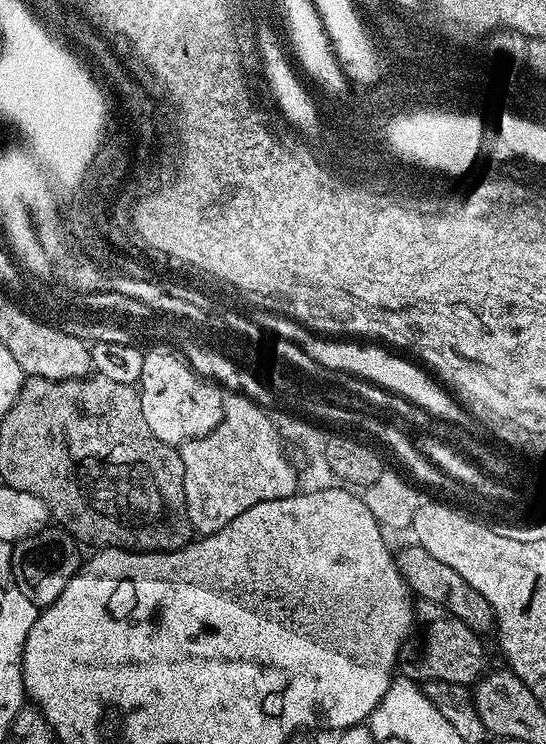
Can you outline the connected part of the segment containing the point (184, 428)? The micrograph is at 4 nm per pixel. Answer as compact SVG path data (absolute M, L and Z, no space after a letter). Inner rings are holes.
M175 347L158 348L152 350L152 356L144 355L138 391L142 402L142 418L146 418L146 426L154 430L154 438L167 444L179 446L197 440L210 434L222 422L222 406L226 395L224 389L219 384L198 375Z

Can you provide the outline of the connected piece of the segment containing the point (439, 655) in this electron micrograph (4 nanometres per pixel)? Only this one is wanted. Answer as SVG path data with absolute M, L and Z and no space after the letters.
M420 600L418 604L418 620L424 623L424 652L416 656L416 665L410 669L413 680L441 680L455 684L475 685L485 675L484 644L481 637L466 622L458 622L454 614L450 614L442 606L431 604L428 600Z

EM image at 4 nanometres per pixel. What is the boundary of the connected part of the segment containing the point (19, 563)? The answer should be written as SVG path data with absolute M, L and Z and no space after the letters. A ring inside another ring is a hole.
M59 526L43 528L30 538L22 538L12 544L12 569L18 582L18 590L36 604L37 609L43 610L54 603L58 594L66 590L66 582L74 578L82 563L81 545L69 532Z

